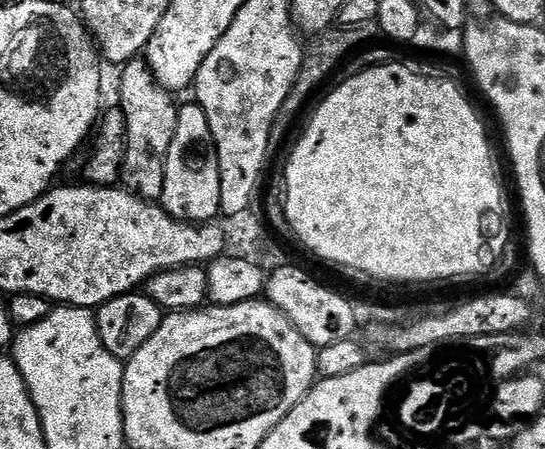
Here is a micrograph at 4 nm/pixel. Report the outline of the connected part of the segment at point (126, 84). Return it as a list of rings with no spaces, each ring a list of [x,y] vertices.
[[[138,56],[120,67],[121,99],[119,105],[123,116],[127,116],[127,152],[123,160],[121,182],[124,189],[135,196],[160,200],[163,196],[163,172],[171,140],[175,140],[175,120],[179,109],[174,95],[157,83],[149,63]]]

